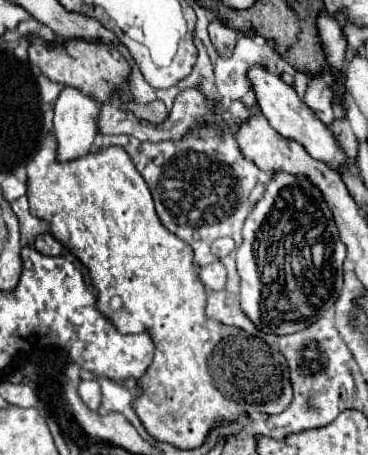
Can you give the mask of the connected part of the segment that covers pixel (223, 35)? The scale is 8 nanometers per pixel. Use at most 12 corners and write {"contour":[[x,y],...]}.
{"contour":[[215,19],[209,39],[221,57],[229,57],[237,33]]}

